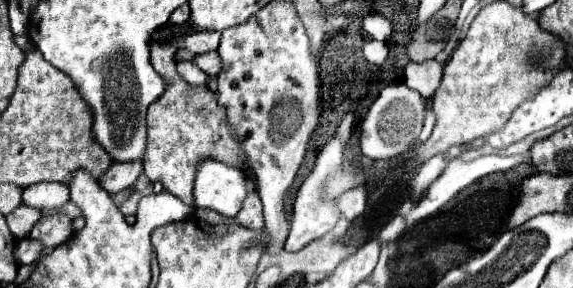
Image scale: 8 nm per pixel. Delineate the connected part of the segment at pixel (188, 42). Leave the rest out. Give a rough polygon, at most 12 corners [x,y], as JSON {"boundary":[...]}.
{"boundary":[[219,32],[185,36],[183,46],[193,54],[213,52]]}

